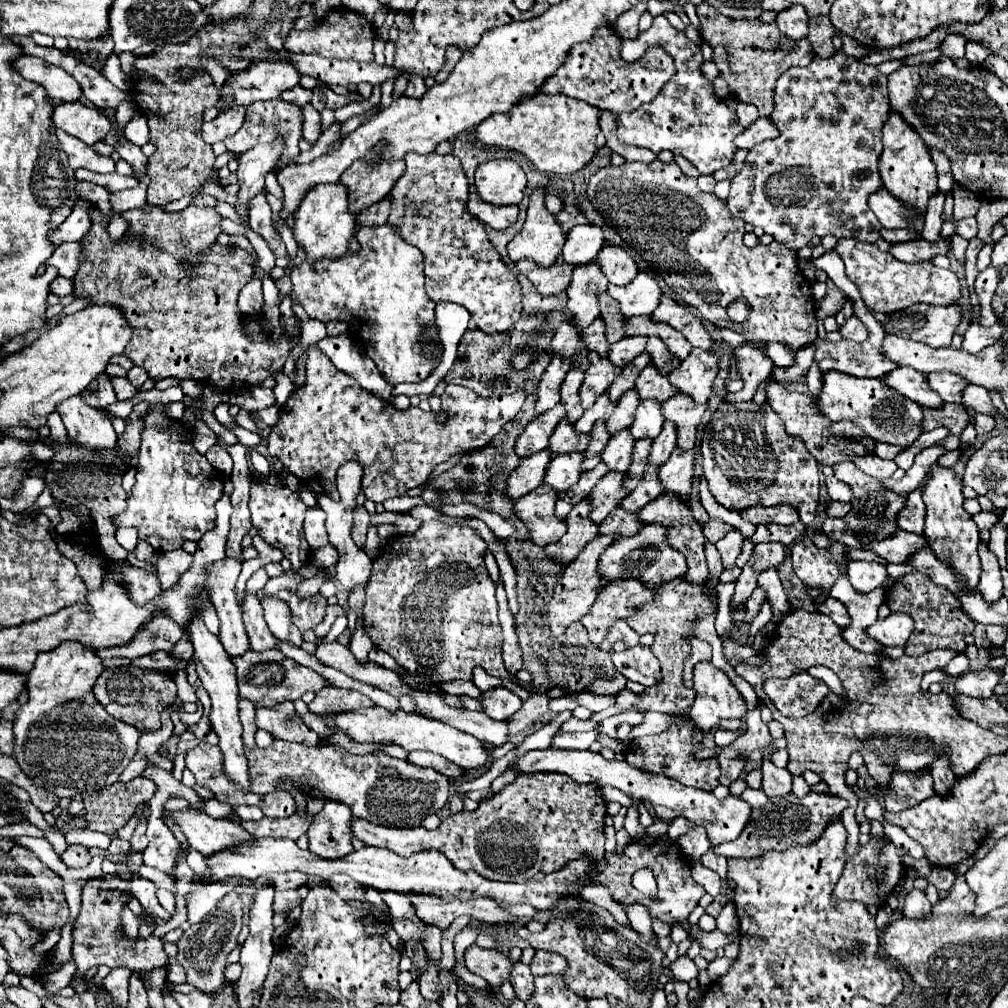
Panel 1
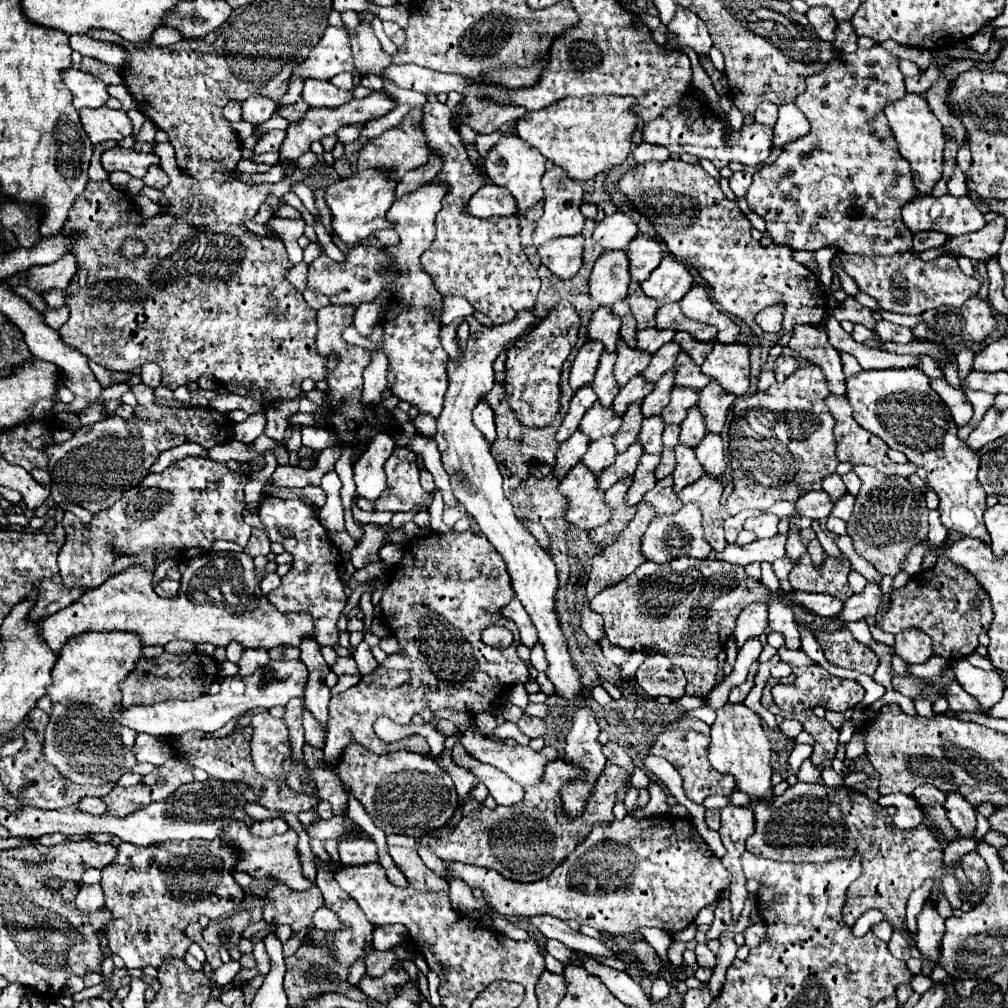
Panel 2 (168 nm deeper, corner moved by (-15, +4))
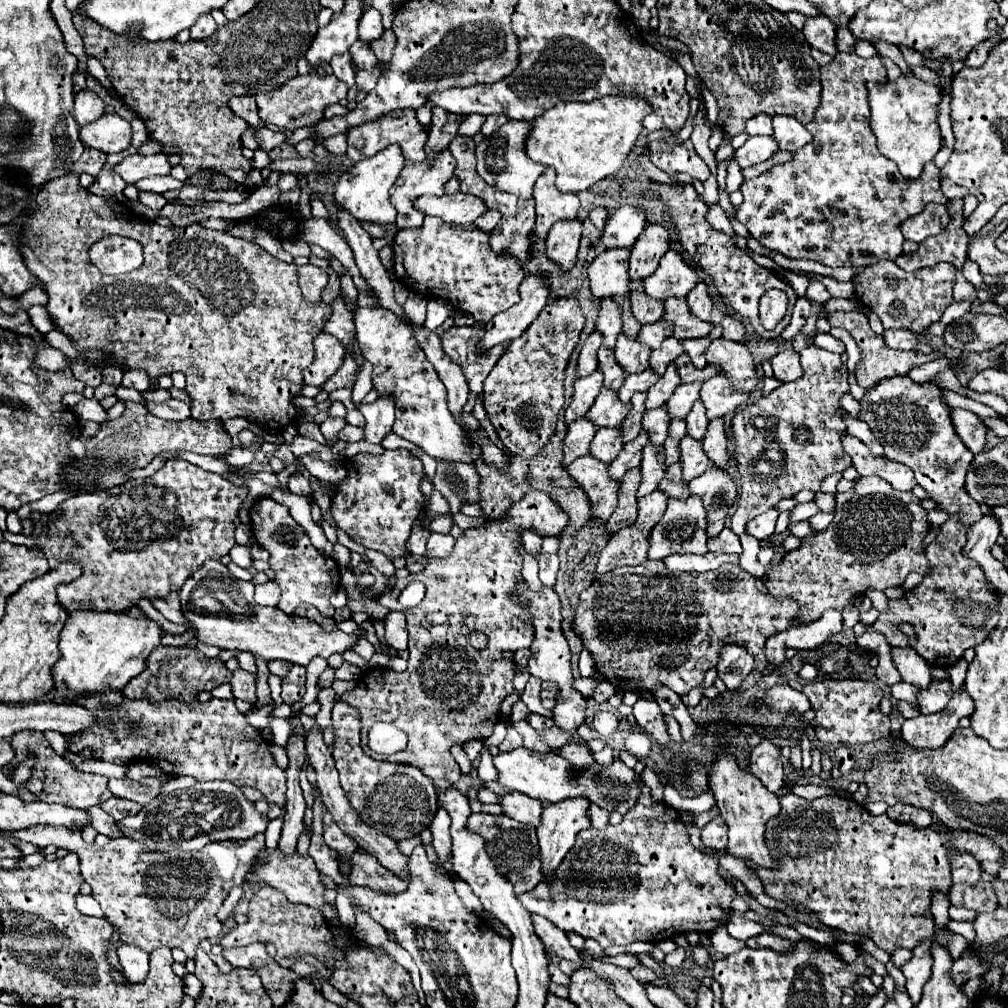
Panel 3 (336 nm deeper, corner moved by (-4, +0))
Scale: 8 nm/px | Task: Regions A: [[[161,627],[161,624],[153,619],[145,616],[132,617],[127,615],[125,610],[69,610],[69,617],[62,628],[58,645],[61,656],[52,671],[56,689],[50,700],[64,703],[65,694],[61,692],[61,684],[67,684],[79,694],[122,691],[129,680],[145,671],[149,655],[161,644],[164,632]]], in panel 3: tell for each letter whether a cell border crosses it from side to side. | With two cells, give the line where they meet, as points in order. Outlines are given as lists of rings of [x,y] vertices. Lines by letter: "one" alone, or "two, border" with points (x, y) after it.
A: one

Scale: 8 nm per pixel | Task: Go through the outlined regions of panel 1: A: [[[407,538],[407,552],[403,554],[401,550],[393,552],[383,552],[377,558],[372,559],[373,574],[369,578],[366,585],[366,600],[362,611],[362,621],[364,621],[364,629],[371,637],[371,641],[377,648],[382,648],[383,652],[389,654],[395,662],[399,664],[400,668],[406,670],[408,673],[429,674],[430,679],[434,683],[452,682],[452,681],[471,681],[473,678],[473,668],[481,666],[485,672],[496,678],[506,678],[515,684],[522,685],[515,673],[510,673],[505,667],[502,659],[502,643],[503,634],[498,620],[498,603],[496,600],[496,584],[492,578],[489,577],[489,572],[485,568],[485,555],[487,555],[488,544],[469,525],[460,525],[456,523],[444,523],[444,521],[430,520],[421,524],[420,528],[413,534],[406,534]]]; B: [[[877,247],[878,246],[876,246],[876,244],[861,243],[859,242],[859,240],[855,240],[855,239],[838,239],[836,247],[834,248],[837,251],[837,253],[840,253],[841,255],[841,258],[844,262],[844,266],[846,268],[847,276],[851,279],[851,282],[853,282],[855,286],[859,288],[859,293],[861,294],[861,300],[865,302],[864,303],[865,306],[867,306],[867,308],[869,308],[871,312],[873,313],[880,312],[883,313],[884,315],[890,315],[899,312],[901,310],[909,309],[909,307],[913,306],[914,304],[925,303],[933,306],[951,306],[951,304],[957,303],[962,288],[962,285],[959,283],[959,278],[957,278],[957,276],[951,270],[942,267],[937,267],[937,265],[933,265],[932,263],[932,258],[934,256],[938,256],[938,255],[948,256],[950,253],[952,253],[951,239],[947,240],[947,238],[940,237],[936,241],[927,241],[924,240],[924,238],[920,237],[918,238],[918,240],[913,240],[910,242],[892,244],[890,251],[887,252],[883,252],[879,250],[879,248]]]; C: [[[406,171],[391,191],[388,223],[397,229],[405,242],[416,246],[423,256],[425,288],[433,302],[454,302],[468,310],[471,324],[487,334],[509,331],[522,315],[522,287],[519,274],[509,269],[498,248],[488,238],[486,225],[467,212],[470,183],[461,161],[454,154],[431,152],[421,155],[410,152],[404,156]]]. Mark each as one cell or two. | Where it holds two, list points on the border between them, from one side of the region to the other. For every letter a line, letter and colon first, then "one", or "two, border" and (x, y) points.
A: one
B: two, border (889, 252), (901, 261), (931, 261)
C: one

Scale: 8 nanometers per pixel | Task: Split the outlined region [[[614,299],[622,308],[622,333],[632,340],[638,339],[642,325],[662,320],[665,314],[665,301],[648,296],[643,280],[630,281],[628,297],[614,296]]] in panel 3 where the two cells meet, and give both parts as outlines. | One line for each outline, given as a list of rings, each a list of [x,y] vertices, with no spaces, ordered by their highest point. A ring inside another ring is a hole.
[[[643,280],[630,281],[629,295],[633,316],[641,325],[662,320],[665,314],[665,301],[656,300],[645,293]]]
[[[614,296],[617,304],[622,308],[623,331],[622,333],[632,340],[638,339],[638,333],[641,331],[641,322],[633,316],[631,310],[630,297]]]

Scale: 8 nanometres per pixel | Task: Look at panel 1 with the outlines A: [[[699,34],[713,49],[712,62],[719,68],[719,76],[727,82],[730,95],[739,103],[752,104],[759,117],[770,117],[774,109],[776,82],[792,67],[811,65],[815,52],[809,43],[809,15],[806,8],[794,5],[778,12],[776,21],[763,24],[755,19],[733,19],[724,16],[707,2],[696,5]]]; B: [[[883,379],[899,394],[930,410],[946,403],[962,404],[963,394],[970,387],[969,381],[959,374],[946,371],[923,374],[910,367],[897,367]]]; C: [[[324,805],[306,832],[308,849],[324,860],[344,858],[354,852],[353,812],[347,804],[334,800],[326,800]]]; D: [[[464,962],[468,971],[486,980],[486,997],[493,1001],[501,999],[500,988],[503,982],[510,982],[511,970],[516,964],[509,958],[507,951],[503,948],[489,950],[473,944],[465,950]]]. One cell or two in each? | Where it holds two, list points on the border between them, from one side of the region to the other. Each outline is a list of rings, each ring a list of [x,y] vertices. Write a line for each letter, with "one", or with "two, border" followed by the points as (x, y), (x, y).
A: two, border (776, 21), (777, 27), (789, 37), (793, 39), (807, 39)
B: two, border (926, 374), (928, 384), (946, 402)
C: one
D: one

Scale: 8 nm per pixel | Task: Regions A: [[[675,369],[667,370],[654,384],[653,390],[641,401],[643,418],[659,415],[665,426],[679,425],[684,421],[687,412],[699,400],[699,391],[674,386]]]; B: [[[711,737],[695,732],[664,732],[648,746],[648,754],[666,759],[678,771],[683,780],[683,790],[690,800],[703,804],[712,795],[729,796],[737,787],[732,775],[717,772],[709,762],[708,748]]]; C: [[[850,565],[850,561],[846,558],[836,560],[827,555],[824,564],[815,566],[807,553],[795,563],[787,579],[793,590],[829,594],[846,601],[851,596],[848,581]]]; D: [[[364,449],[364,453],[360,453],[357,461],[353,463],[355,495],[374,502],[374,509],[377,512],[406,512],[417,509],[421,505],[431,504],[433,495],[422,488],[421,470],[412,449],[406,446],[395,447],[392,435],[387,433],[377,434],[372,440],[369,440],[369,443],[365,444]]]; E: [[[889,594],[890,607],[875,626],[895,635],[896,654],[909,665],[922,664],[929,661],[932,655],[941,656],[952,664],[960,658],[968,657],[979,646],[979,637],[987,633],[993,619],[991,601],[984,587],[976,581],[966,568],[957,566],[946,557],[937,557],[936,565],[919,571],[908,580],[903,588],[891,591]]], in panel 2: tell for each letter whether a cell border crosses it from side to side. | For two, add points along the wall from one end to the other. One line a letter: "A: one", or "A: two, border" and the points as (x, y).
A: two, border (675, 387), (669, 393), (669, 400), (659, 415)
B: one
C: one
D: two, border (394, 446), (391, 454), (383, 464), (386, 486), (374, 501)
E: two, border (894, 634), (913, 626), (922, 630), (931, 640), (933, 654)

